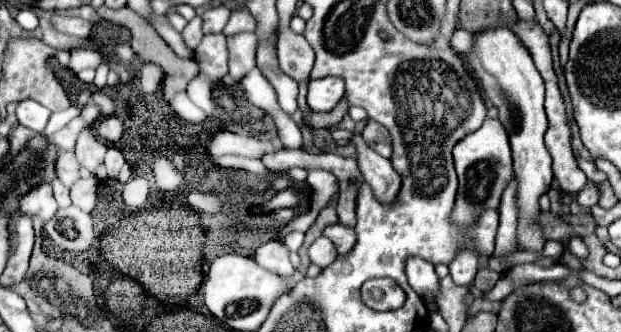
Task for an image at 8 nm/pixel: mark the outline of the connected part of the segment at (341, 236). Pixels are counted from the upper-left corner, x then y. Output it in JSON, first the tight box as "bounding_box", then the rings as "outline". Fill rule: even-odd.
{"bounding_box":[322,223,356,255],"outline":[[[340,223],[328,225],[322,235],[330,237],[330,241],[336,245],[336,249],[338,249],[340,255],[346,255],[356,245],[356,233],[354,233],[354,229],[342,227]]]}

